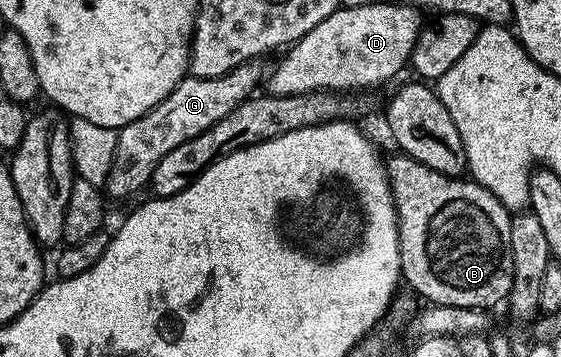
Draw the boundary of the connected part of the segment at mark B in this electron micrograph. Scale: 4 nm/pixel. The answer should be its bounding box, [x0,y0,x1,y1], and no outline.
[385,153,513,309]

